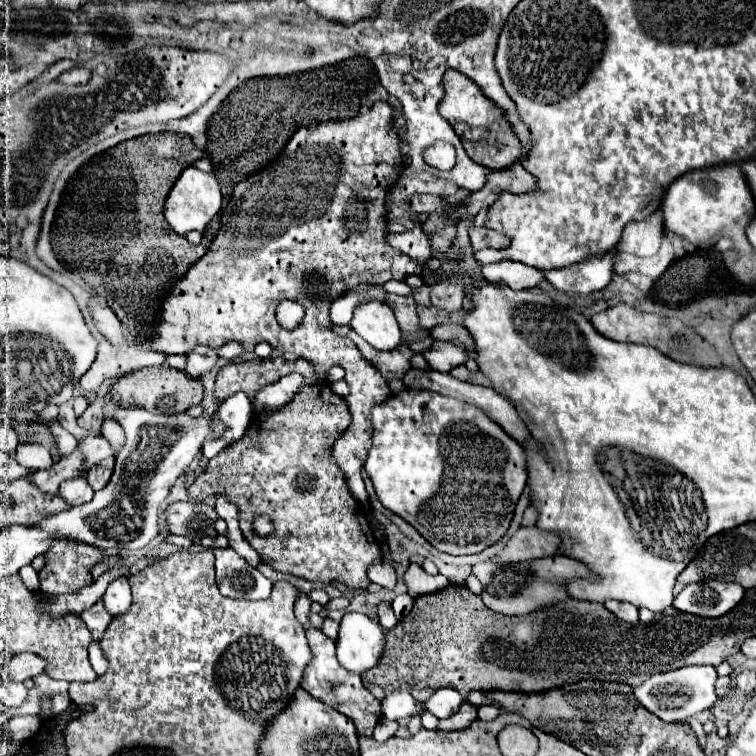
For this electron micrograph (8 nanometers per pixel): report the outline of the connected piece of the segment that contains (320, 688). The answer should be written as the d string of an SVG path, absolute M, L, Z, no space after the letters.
M301 592L301 596L295 602L295 616L305 626L307 640L309 640L309 646L311 646L311 652L313 652L313 662L305 668L301 688L307 690L313 698L317 698L317 700L333 706L337 712L341 712L347 718L351 718L355 722L357 734L361 734L361 736L373 736L373 730L375 730L375 726L377 726L377 722L381 718L381 702L377 698L373 698L373 694L363 686L359 674L347 672L337 662L337 658L335 658L335 642L329 640L321 630L315 630L313 626L309 626L309 622L307 622L309 606L311 606L311 600L309 600L307 592Z

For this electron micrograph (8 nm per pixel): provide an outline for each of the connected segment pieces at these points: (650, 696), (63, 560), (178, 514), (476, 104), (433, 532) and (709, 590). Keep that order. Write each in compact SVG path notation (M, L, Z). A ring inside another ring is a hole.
M686 666L679 670L653 674L649 680L645 680L641 686L633 688L633 696L637 702L647 708L651 714L665 722L685 722L691 716L709 710L717 704L719 696L715 692L717 672L714 666Z
M53 540L45 552L45 566L39 572L43 594L67 594L93 582L91 568L101 562L103 552L85 542Z
M175 502L167 508L167 524L173 534L195 538L215 538L213 524L219 520L215 508L203 502Z
M447 70L443 76L443 86L445 98L439 104L439 114L447 122L451 122L471 160L491 170L505 170L525 156L525 148L517 138L515 130L511 128L509 120L505 118L505 112L499 106L495 106L495 102L489 102L489 98L481 94L481 88L471 78L457 70Z
M405 388L371 408L371 430L371 448L365 470L377 498L387 510L409 522L437 550L455 556L483 552L503 538L527 484L527 456L525 450L483 410L431 390Z
M693 582L687 584L675 598L673 606L681 612L703 618L717 618L727 614L743 598L743 586L737 582Z

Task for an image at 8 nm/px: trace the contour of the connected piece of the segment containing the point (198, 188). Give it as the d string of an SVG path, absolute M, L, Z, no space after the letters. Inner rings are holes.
M189 166L179 176L179 180L171 188L171 192L167 196L167 202L165 202L165 218L171 224L171 228L181 236L185 236L191 230L203 232L219 210L221 210L221 190L219 190L219 184L217 184L215 176L205 174L205 172L197 170L195 166Z

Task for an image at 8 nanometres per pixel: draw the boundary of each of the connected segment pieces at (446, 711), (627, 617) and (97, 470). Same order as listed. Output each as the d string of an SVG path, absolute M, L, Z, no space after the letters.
M441 688L437 690L427 702L425 702L425 708L435 714L437 718L449 718L453 716L459 708L461 708L461 702L463 698L459 696L457 690L451 690L451 688Z
M607 600L605 608L609 612L613 612L617 618L621 618L623 622L627 622L627 624L637 624L639 622L639 610L635 606L631 606L631 604L617 602L617 600Z
M111 456L111 458L105 458L87 470L85 478L93 490L101 490L109 482L109 478L113 474L113 464L115 464L115 458Z

